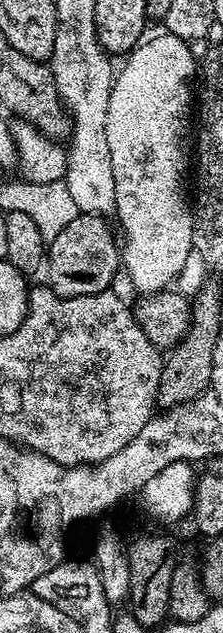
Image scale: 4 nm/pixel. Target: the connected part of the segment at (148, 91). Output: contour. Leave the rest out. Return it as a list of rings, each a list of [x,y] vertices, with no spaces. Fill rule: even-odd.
[[[161,32],[161,35],[150,40],[146,39],[137,47],[133,48],[126,60],[123,68],[118,69],[114,77],[111,96],[109,98],[109,108],[107,108],[107,137],[109,138],[109,158],[113,166],[113,186],[115,187],[115,211],[114,215],[119,216],[119,224],[123,227],[123,236],[127,241],[121,244],[121,260],[125,265],[125,272],[131,275],[131,280],[140,288],[143,294],[156,294],[164,291],[181,274],[182,267],[185,266],[185,260],[189,257],[192,249],[193,230],[195,229],[195,217],[193,215],[193,204],[187,200],[187,135],[192,135],[193,126],[189,124],[189,118],[193,116],[193,76],[197,74],[199,64],[190,49],[192,48],[185,40],[177,38],[168,32]],[[143,79],[155,79],[149,83]]]

